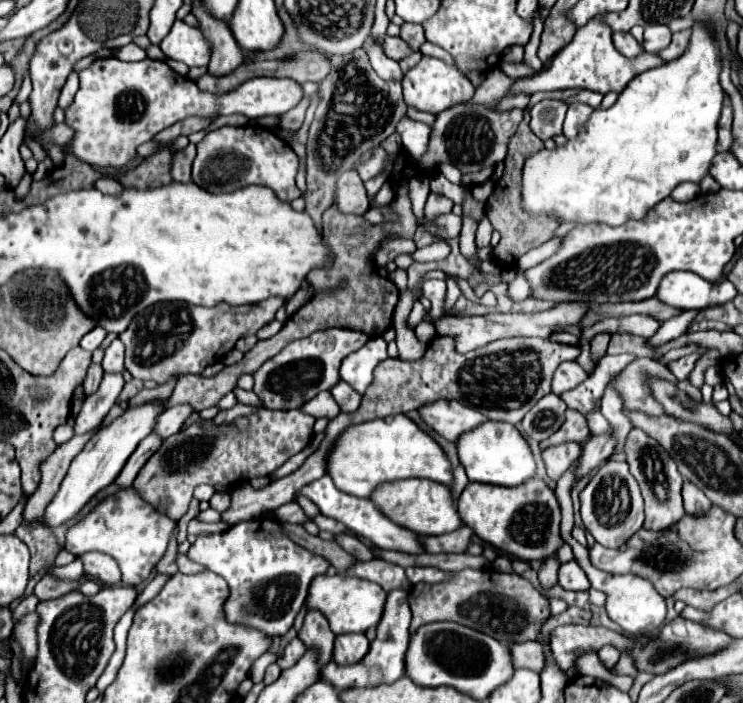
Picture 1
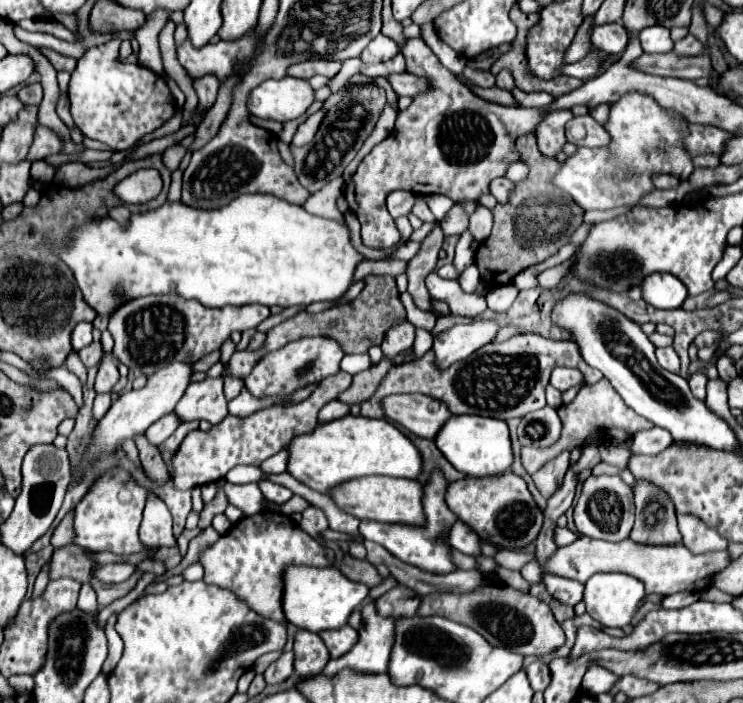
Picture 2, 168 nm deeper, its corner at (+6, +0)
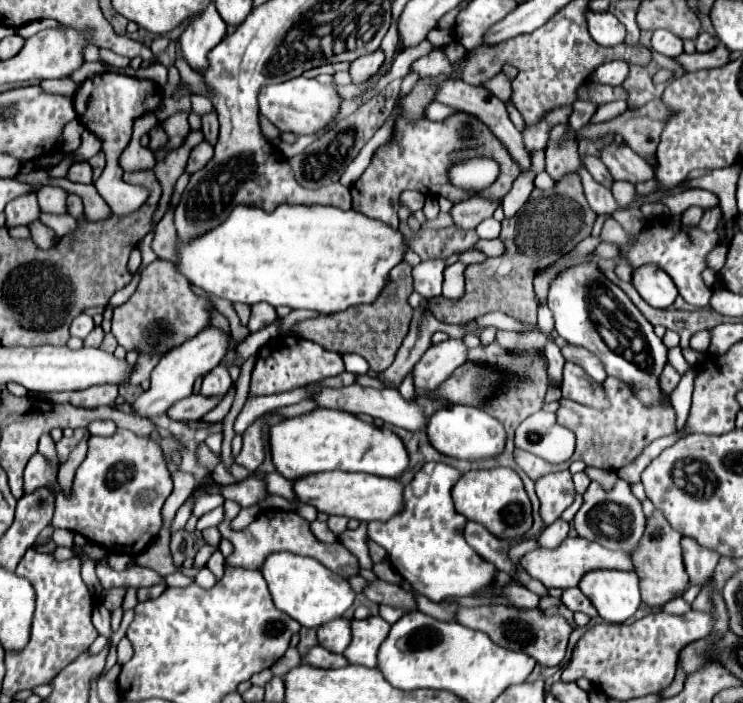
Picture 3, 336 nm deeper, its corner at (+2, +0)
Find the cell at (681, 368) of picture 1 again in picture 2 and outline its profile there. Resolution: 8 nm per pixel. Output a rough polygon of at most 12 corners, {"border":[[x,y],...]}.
{"border":[[658,347],[656,357],[670,373],[680,373],[674,347]]}

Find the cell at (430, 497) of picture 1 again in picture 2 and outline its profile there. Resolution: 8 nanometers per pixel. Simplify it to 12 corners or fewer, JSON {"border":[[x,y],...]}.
{"border":[[354,479],[334,503],[382,523],[426,525],[424,485]]}

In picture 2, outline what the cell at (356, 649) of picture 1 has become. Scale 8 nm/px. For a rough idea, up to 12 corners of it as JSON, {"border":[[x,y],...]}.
{"border":[[350,625],[322,631],[330,657],[346,655],[358,641]]}

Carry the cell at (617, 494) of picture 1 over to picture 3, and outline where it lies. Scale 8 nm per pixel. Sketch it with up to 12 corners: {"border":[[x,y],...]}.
{"border":[[592,481],[574,517],[580,537],[632,555],[646,527],[630,485]]}

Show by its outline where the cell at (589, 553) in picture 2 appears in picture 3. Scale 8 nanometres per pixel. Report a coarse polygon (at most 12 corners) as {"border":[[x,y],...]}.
{"border":[[582,537],[518,561],[546,587],[576,587],[592,569],[634,569],[624,551]]}

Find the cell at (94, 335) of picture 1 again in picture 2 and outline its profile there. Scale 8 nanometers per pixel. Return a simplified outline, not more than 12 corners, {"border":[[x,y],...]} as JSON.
{"border":[[78,323],[72,347],[80,351],[92,343],[92,323]]}

